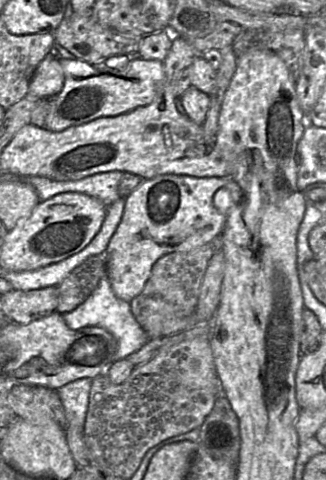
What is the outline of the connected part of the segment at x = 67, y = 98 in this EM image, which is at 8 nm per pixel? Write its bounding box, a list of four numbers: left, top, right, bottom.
[44,58,164,132]

